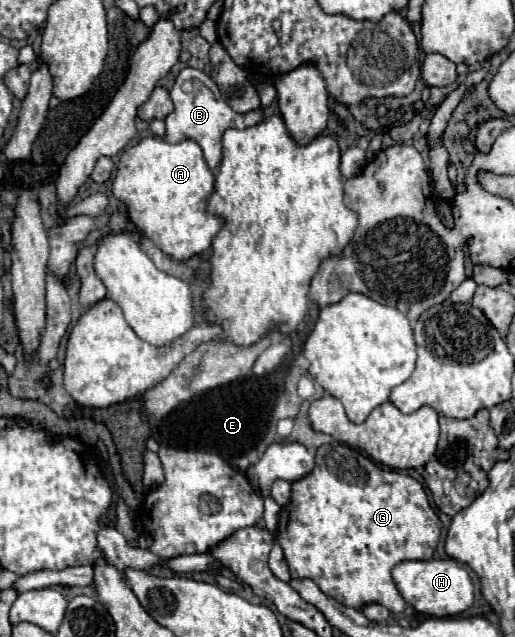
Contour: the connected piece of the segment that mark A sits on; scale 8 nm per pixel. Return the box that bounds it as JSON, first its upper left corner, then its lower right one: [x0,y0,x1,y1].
[113,138,223,260]

